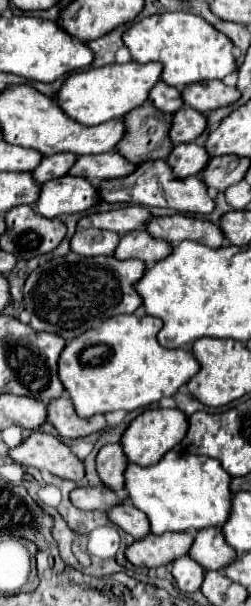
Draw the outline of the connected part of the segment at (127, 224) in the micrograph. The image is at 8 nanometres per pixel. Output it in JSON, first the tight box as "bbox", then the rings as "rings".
{"bbox":[77,206,151,236],"rings":[[[127,206],[127,208],[119,208],[119,210],[109,210],[109,212],[87,214],[77,222],[77,226],[111,230],[111,232],[117,232],[119,236],[123,236],[125,232],[143,228],[149,218],[151,218],[151,214],[143,206]]]}

